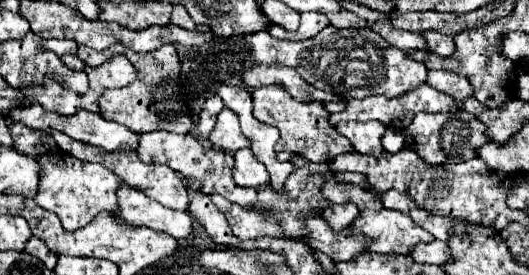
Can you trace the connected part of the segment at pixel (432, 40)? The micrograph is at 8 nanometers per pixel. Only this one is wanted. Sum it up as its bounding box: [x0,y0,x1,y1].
[422,31,454,57]

